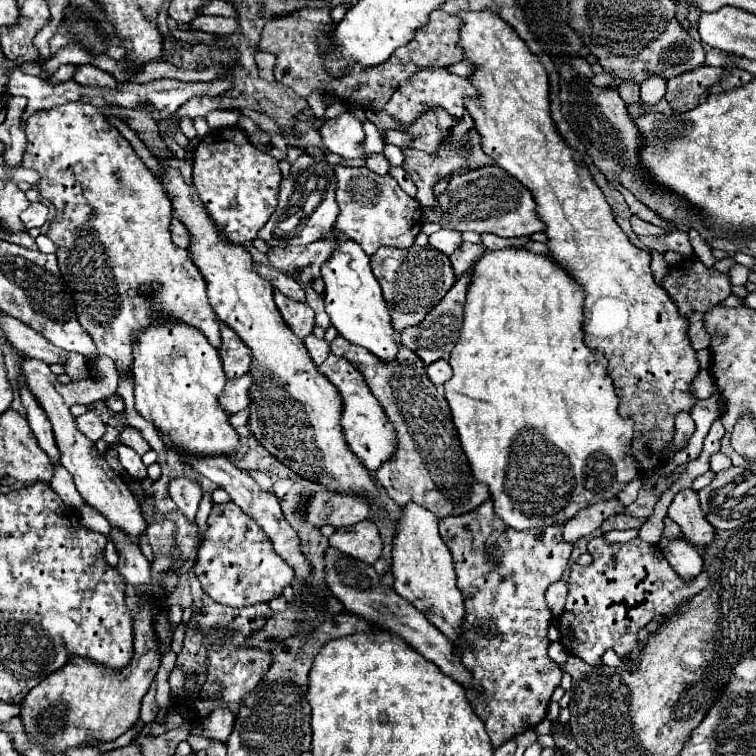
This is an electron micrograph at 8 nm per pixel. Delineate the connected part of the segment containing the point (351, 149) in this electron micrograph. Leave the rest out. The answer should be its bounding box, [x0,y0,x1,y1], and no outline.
[320,113,364,157]

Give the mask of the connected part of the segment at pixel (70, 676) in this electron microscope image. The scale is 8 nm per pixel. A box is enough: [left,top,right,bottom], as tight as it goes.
[20,603,160,753]

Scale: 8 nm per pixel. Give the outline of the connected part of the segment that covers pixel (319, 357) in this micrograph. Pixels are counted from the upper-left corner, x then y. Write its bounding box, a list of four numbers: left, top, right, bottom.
[304,333,330,365]

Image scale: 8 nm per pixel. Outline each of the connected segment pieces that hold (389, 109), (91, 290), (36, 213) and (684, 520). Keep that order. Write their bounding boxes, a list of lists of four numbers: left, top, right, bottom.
[[366,69,476,131],[22,101,220,377],[20,203,48,229],[668,489,716,549]]

